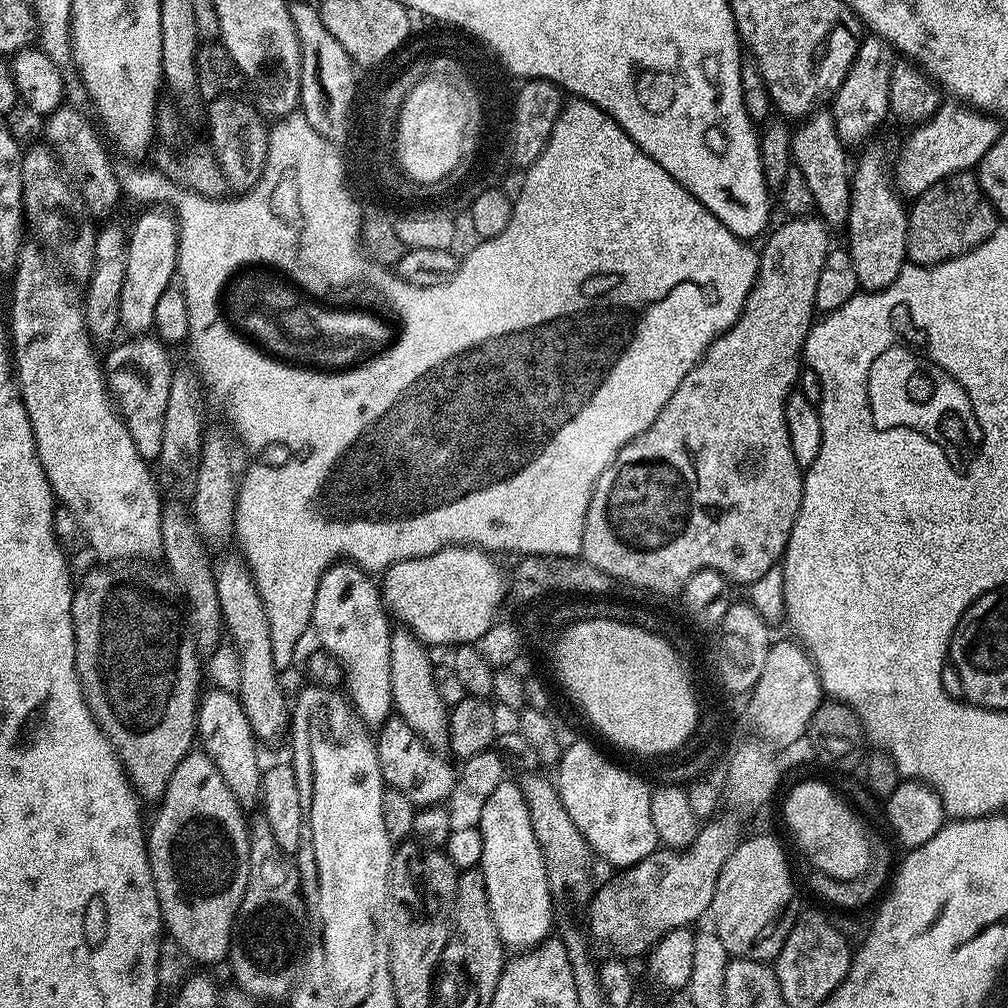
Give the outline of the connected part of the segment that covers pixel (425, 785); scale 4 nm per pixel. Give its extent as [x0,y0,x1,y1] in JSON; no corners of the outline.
[375,718,457,809]

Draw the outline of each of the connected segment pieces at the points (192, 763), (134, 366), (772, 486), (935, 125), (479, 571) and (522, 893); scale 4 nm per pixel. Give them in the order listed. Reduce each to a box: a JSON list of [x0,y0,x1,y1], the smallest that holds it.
[[146,750,250,964],[103,334,174,462],[582,215,830,594],[894,102,1002,198],[382,546,506,646],[478,778,553,950]]

